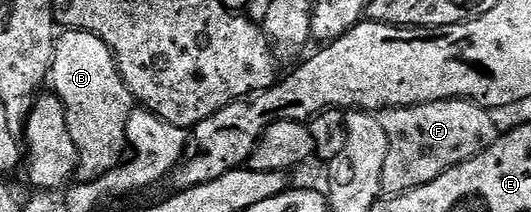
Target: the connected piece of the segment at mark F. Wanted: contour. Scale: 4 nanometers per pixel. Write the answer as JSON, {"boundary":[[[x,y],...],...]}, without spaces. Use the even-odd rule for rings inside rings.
{"boundary":[[[431,101],[425,105],[405,105],[402,109],[386,109],[379,114],[382,131],[386,131],[386,163],[382,167],[381,190],[385,194],[408,193],[422,187],[448,169],[461,165],[491,147],[498,136],[498,128],[492,122],[493,114],[472,101]]]}

